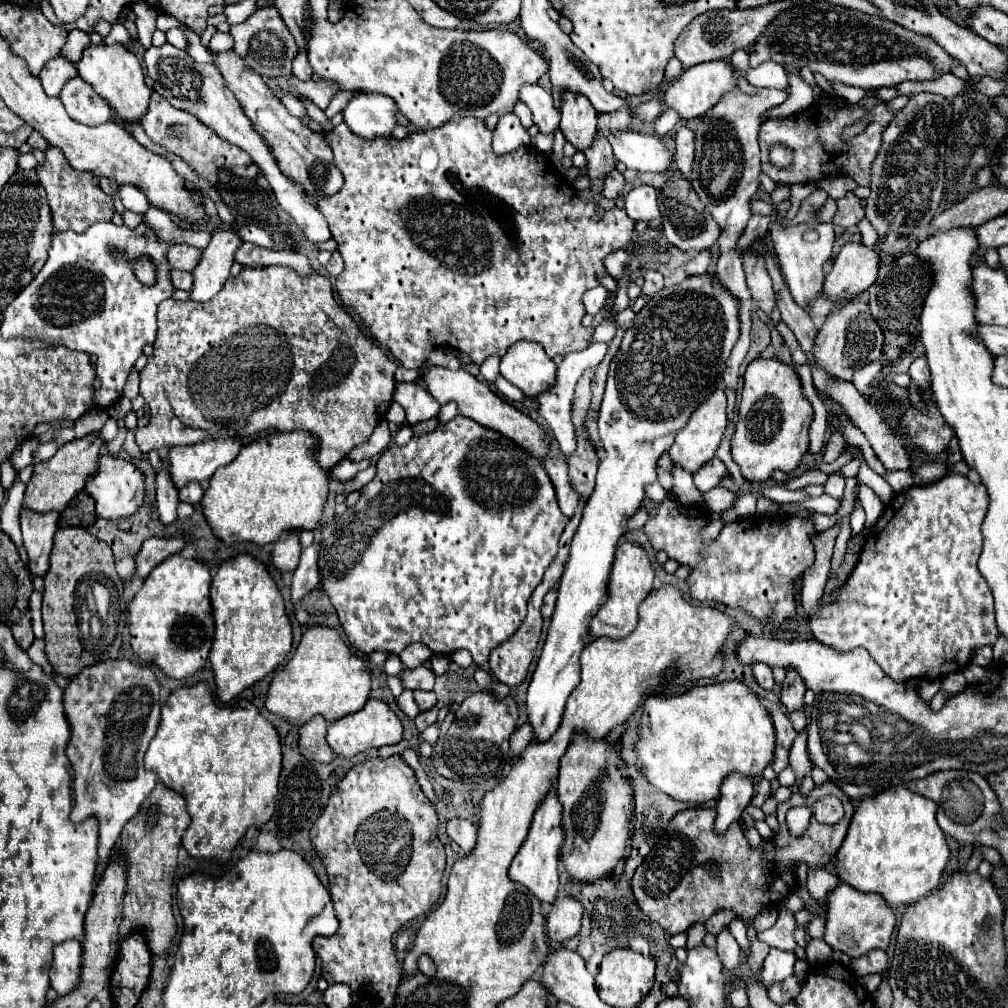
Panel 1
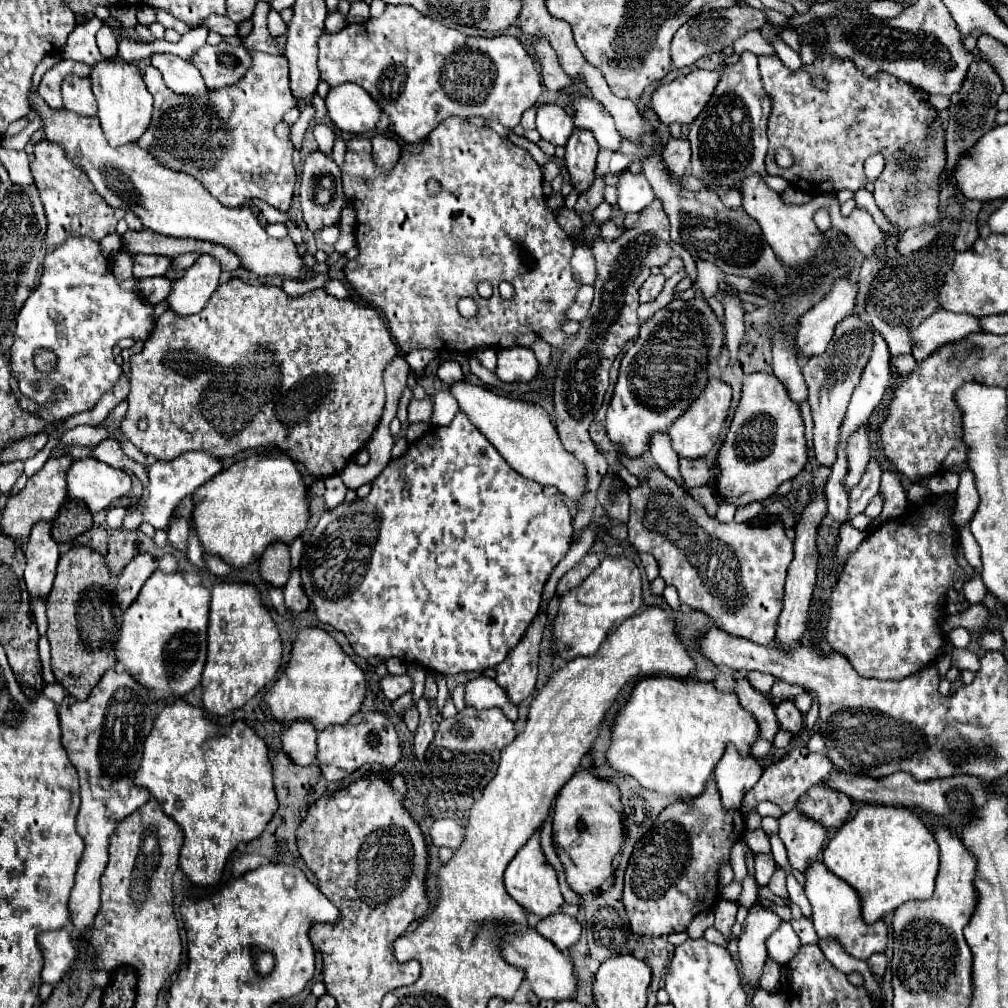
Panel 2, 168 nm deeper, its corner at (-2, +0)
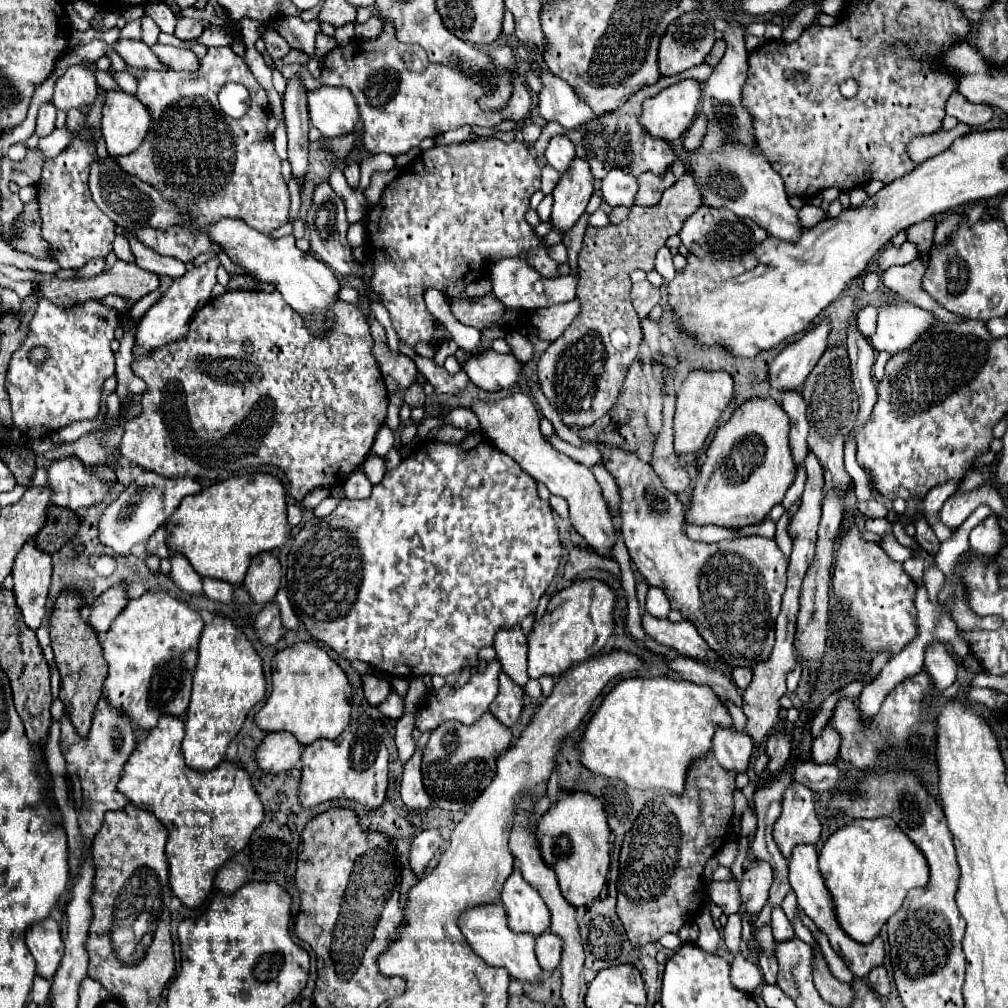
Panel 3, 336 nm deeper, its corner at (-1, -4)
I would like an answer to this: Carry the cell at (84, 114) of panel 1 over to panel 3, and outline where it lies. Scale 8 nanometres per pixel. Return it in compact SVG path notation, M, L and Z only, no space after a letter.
M70 66L66 74L54 86L54 106L62 112L84 110L94 104L98 96L98 86L94 72L84 66Z

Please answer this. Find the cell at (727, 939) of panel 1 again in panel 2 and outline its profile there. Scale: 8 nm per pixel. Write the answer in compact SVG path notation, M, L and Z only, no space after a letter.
M727 900L717 902L717 906L715 906L715 928L719 932L723 932L727 940L729 940L729 930L735 924L735 914L737 914L735 902L727 902Z

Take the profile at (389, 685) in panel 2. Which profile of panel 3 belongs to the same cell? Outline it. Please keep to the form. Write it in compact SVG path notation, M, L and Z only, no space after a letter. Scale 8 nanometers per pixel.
M368 674L362 680L364 680L364 696L366 696L366 700L370 704L374 704L374 706L380 706L388 698L388 694L392 690L390 680L388 678L378 678L374 674Z

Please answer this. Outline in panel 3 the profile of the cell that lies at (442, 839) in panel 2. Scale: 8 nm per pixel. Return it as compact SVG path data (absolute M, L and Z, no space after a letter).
M436 828L424 830L420 834L416 834L414 842L412 842L412 850L410 850L410 866L416 874L422 874L430 862L430 858L444 846L442 834Z

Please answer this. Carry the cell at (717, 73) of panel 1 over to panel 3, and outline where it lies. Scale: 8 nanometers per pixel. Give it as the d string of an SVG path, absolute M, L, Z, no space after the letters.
M688 78L664 88L642 106L642 126L656 138L678 140L694 122L702 96L702 84Z

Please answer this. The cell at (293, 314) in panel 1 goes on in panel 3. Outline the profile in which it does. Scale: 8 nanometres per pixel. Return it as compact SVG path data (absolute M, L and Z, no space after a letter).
M258 290L256 292L226 292L218 298L212 298L202 310L198 310L198 314L194 314L194 318L190 322L190 332L186 334L186 338L174 340L166 346L152 350L146 356L134 358L132 370L138 378L142 378L146 382L146 392L142 394L142 402L140 402L142 412L136 418L124 420L124 438L120 444L120 452L122 452L124 460L128 460L130 464L142 466L146 470L158 472L168 478L172 478L172 476L178 478L182 474L190 474L190 476L202 480L202 478L216 478L220 474L220 470L236 472L244 466L274 464L288 474L290 494L296 502L302 502L302 498L318 486L324 486L324 488L342 486L346 482L346 478L364 464L364 460L372 448L374 436L386 420L388 394L386 394L386 386L384 386L384 378L380 374L378 362L372 354L372 346L374 346L374 338L370 334L370 326L356 304L336 300L334 302L334 326L330 330L326 330L322 336L314 336L308 330L304 316L300 316L296 310L292 310L284 302L280 292L272 292L272 294L258 292Z

